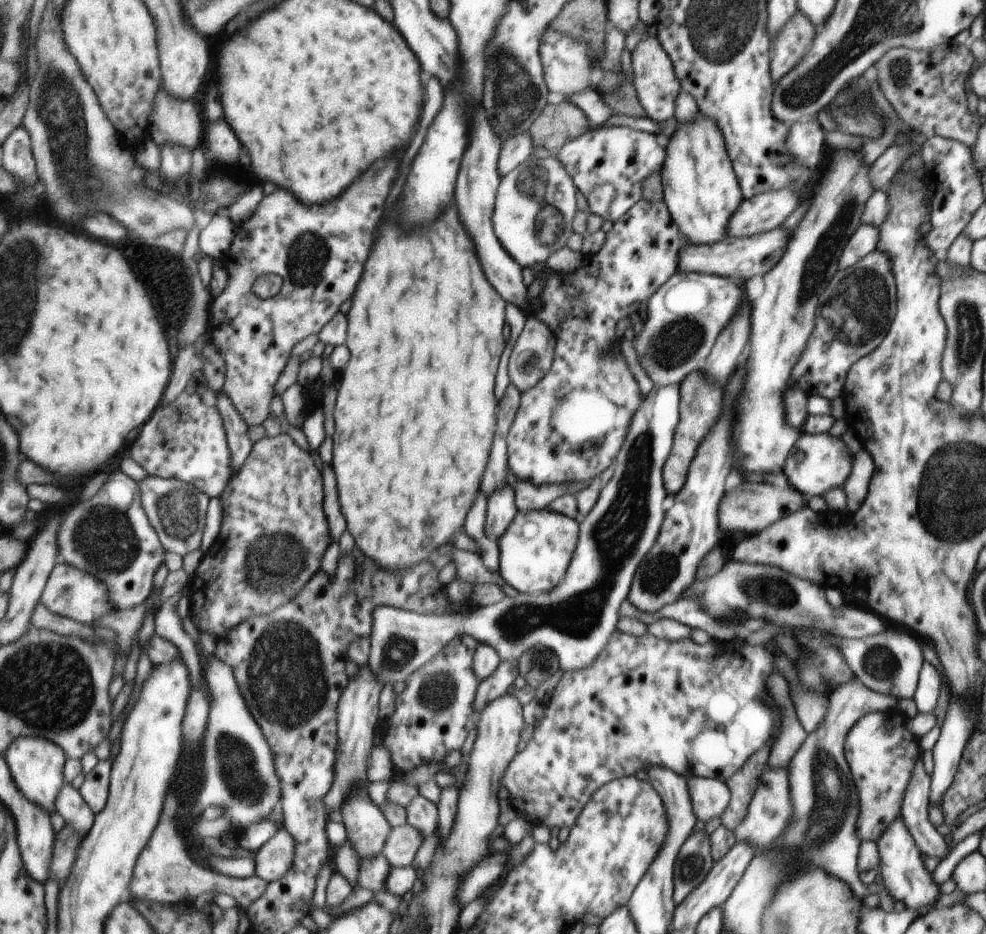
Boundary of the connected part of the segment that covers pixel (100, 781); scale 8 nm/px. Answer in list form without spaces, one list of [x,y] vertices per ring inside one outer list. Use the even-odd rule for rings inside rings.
[[[119,738],[115,739],[111,745],[111,758],[107,762],[99,762],[90,772],[86,773],[83,782],[78,788],[88,805],[93,806],[93,810],[99,814],[105,808],[107,802],[107,790],[109,790],[109,774],[111,774],[111,763],[119,751]]]

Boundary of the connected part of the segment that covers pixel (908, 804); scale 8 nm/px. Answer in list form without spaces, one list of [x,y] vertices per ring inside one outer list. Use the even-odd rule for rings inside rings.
[[[917,760],[916,767],[912,768],[908,790],[904,792],[901,818],[919,851],[941,860],[950,848],[945,837],[939,835],[927,819],[929,789],[930,778],[925,774],[921,761]]]

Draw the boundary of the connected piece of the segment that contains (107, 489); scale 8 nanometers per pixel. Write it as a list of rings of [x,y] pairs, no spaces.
[[[121,468],[109,475],[91,500],[76,504],[65,514],[58,540],[61,561],[104,580],[116,610],[139,606],[149,598],[155,574],[165,564],[168,553],[144,509],[140,484]]]

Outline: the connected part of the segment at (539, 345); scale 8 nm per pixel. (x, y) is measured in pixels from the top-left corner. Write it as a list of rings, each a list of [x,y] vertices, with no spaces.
[[[535,317],[525,318],[523,328],[508,358],[510,383],[520,392],[535,386],[550,369],[554,355],[554,334]]]

